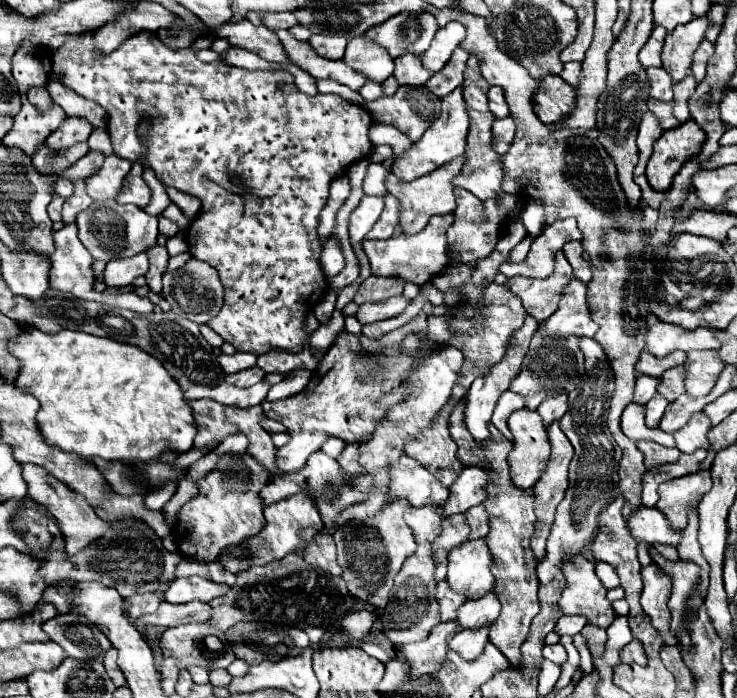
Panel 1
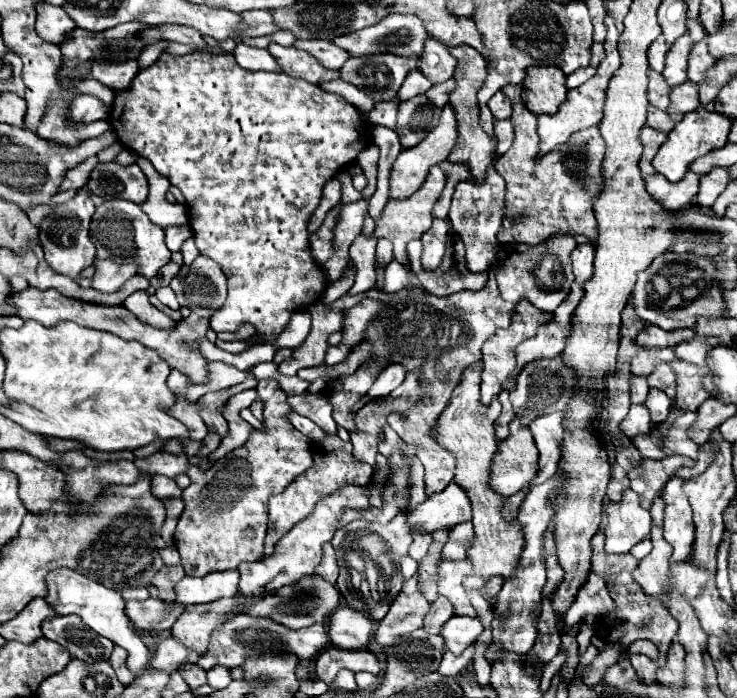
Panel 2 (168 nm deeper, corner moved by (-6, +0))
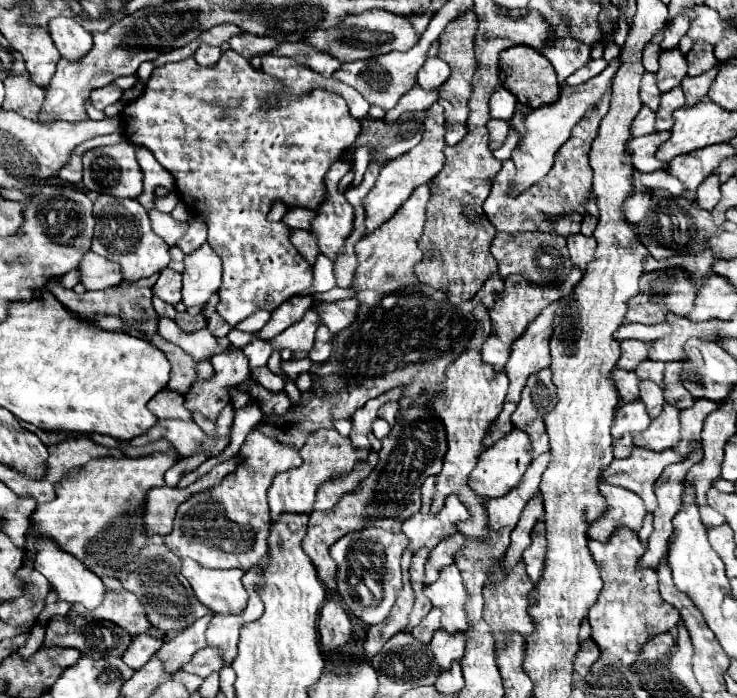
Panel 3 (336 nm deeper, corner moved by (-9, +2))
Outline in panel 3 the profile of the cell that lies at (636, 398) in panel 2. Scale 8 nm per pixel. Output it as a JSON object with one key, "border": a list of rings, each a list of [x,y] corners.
{"border":[[[627,370],[615,372],[615,384],[621,400],[627,400],[627,402],[639,400],[639,382],[641,380],[635,376],[635,372],[627,372]]]}

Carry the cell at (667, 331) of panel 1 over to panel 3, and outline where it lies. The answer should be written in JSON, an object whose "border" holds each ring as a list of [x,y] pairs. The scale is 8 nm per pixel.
{"border":[[[623,324],[613,336],[617,340],[627,340],[627,338],[635,338],[635,340],[643,340],[643,342],[655,342],[665,338],[671,332],[671,326],[665,324],[653,324],[653,326],[645,326],[645,324]]]}

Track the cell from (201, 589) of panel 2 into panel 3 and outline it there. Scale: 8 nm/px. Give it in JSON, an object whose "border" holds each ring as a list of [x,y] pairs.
{"border":[[[185,558],[181,572],[203,606],[219,614],[237,614],[245,608],[247,590],[241,582],[243,570],[211,570]]]}

